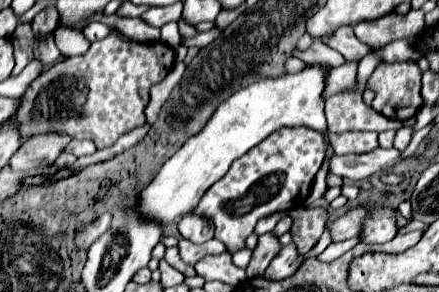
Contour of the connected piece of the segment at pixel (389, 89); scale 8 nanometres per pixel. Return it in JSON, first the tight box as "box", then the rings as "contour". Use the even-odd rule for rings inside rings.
{"box":[367,63,423,119],"contour":[[[381,63],[373,75],[367,81],[367,89],[375,91],[375,99],[373,99],[373,109],[389,119],[409,119],[413,117],[421,105],[423,105],[423,97],[421,97],[421,69],[413,63]]]}

